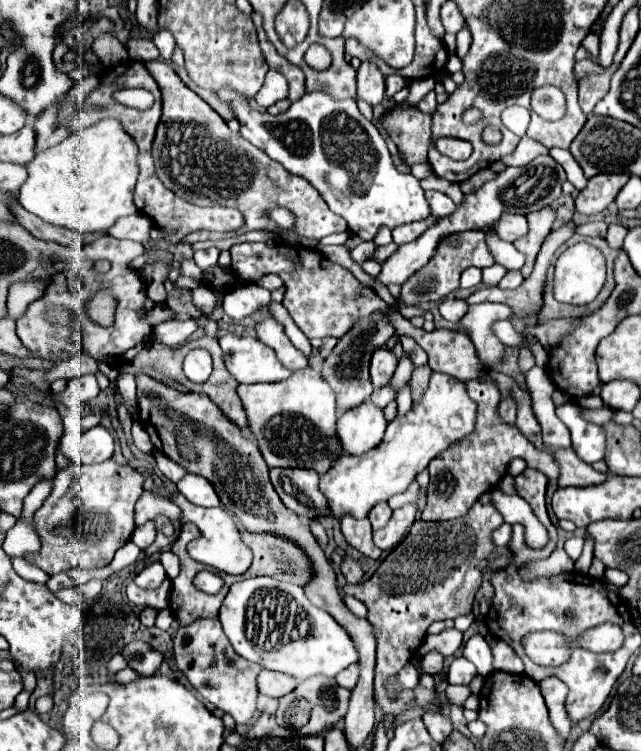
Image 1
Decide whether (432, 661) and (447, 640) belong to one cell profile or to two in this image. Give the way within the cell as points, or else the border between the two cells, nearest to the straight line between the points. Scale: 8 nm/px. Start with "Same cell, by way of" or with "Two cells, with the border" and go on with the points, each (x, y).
Two cells, with the border (422, 657), (425, 654), (427, 654), (427, 652), (432, 651), (440, 652), (445, 657)

